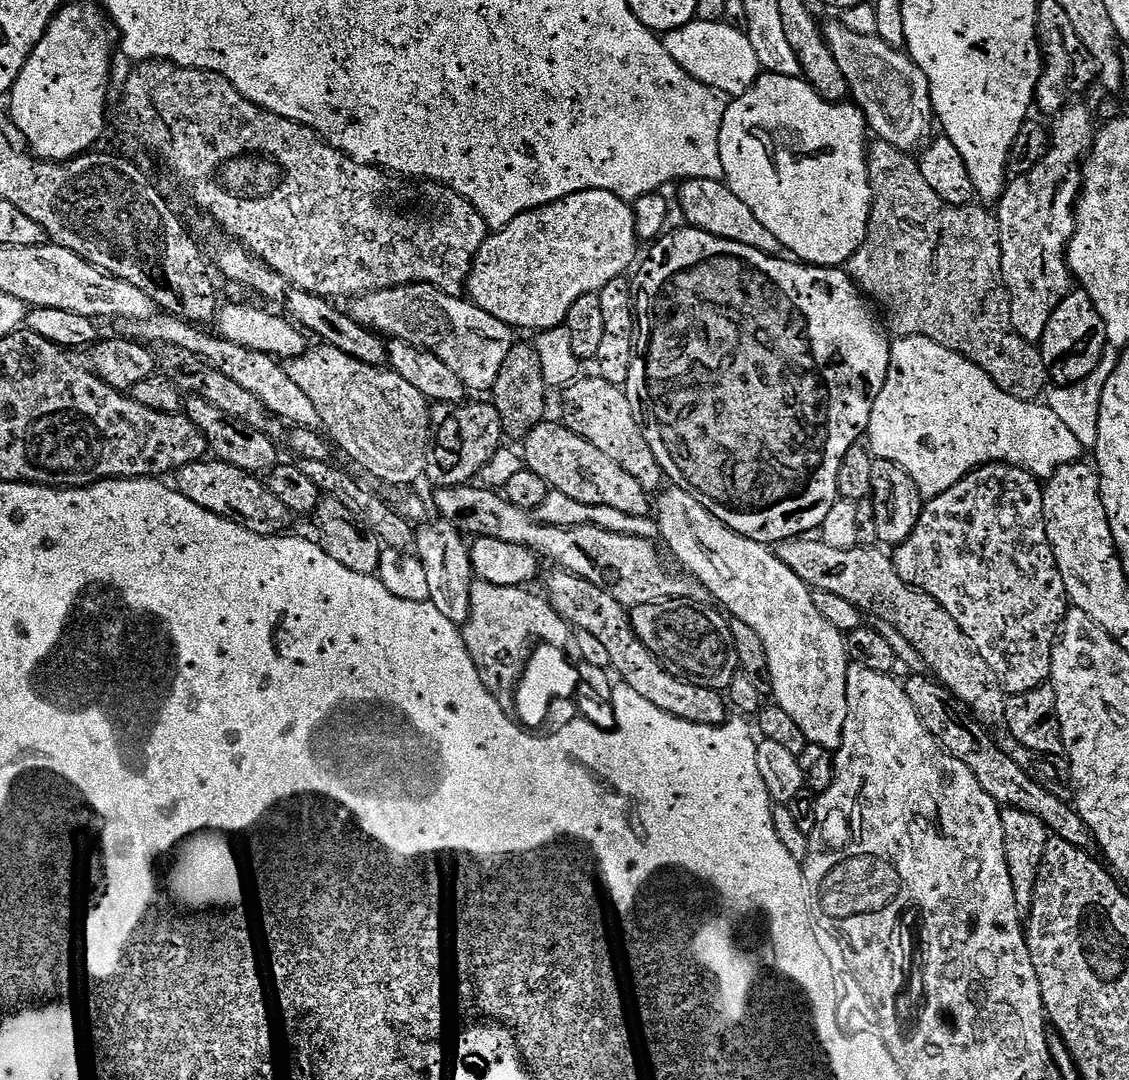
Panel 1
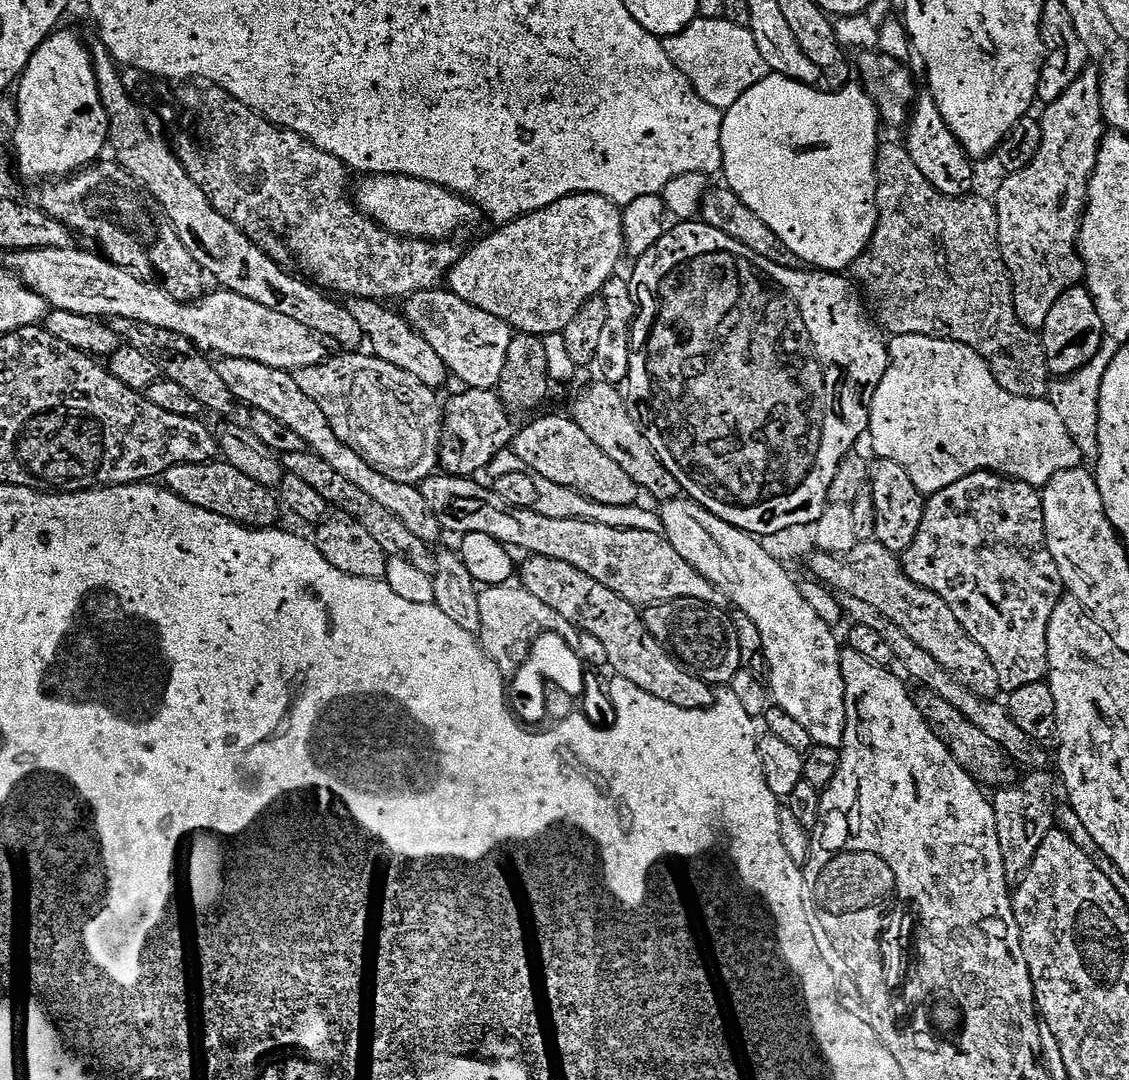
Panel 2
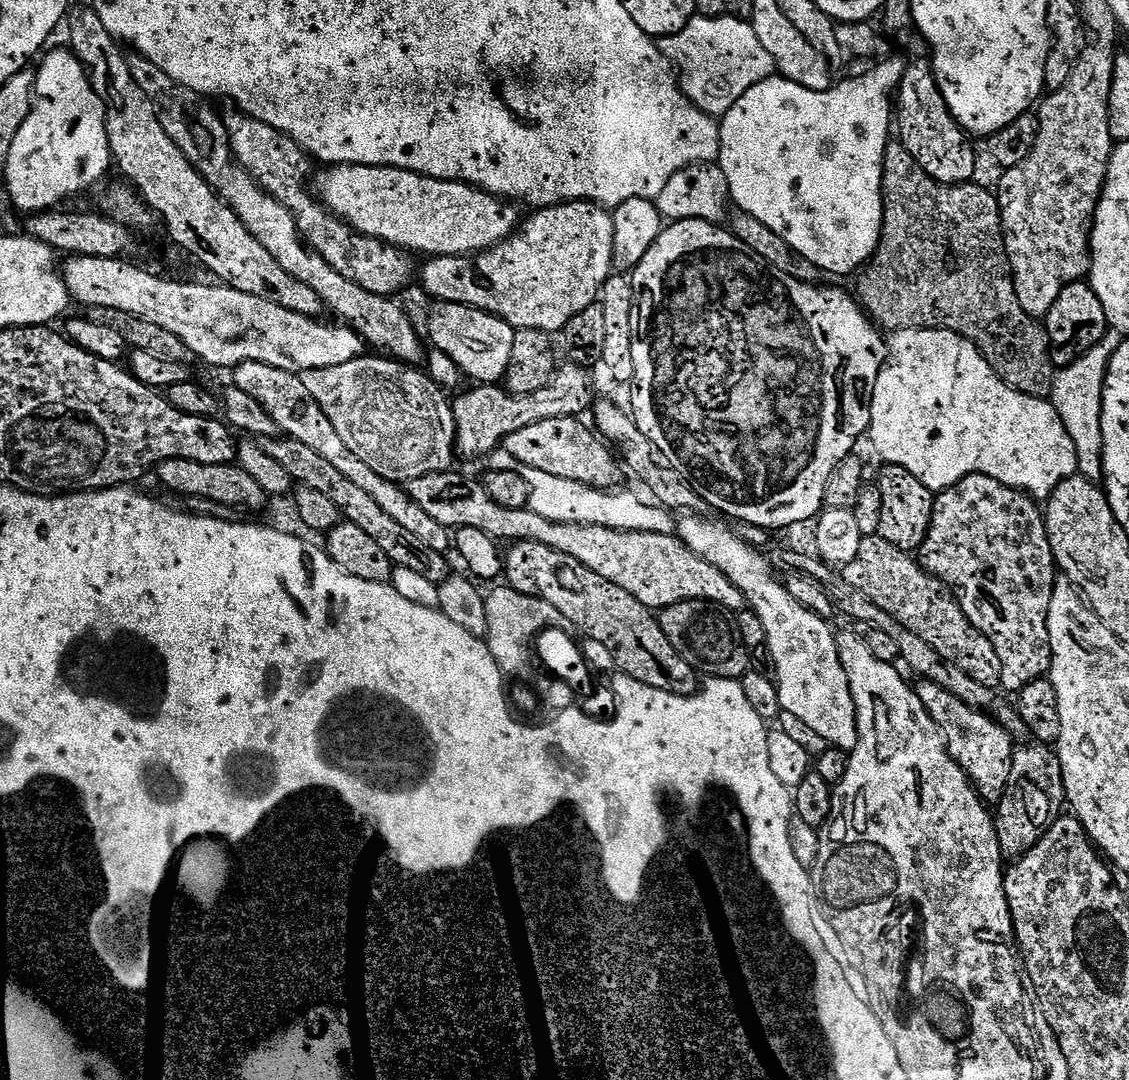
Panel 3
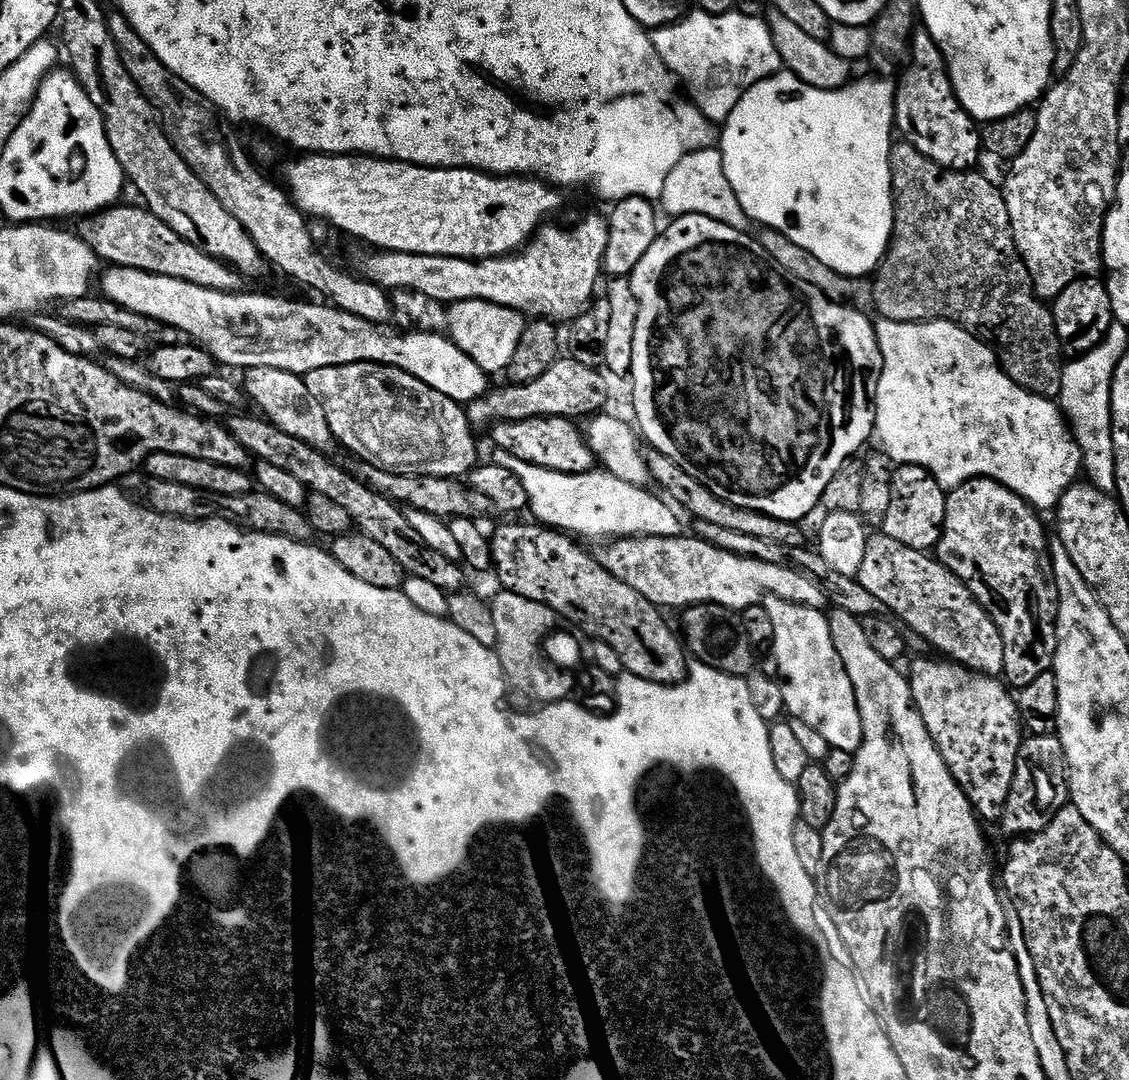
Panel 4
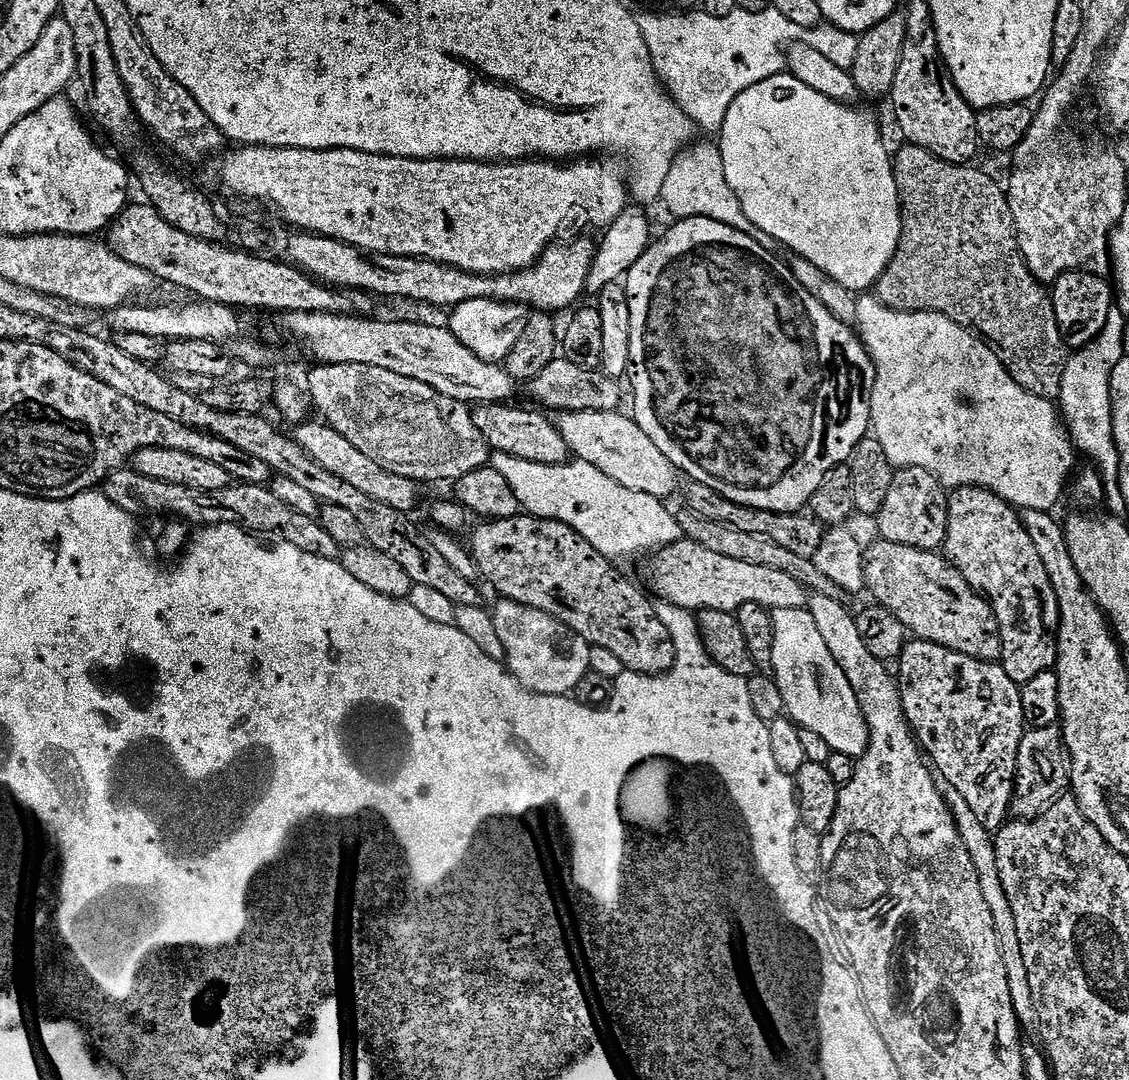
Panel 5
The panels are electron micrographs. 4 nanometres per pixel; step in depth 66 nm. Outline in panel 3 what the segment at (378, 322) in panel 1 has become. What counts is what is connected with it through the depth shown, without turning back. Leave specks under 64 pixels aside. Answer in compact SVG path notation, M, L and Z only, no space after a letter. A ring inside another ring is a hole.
M445 304L435 305L436 309L428 316L428 336L432 339L432 348L437 352L444 352L454 363L460 367L461 373L468 376L477 385L496 384L503 381L506 370L510 366L510 350L514 350L514 338L517 329L511 328L502 318L492 316L477 308L471 308L469 304Z

